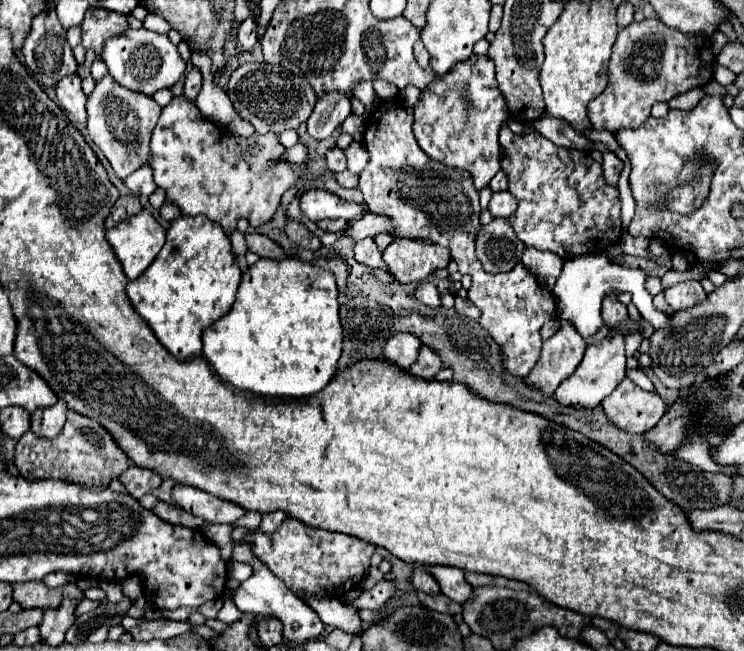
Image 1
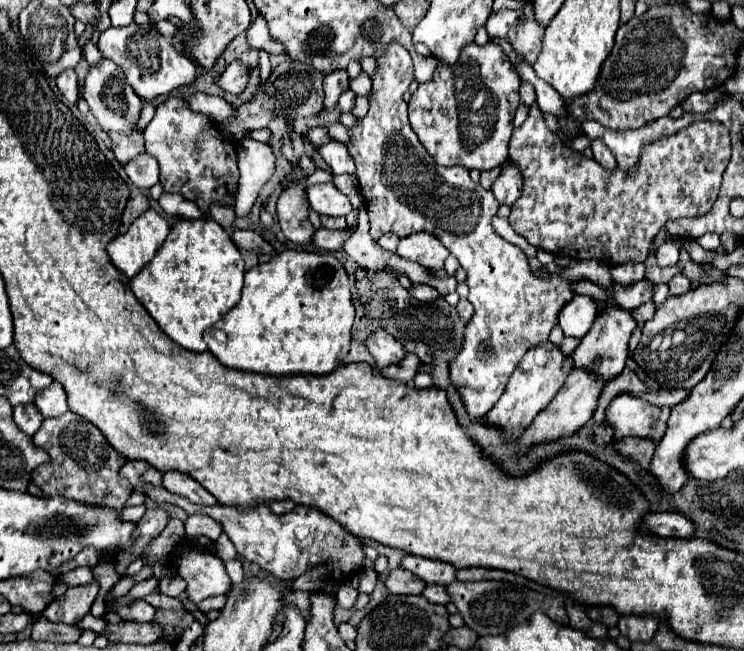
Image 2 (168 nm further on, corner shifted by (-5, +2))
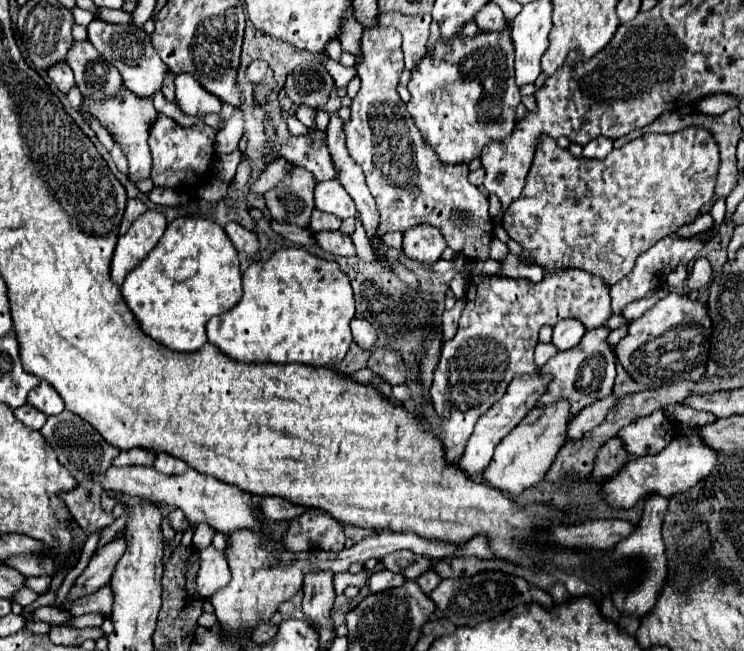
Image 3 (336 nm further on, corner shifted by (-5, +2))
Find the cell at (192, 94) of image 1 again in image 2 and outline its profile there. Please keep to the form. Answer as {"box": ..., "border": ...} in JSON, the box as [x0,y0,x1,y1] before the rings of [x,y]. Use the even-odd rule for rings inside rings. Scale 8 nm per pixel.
{"box":[217,61,249,95],"border":[[[239,61],[239,63],[231,63],[231,65],[225,69],[225,73],[217,79],[217,83],[219,83],[225,91],[229,91],[229,93],[233,93],[233,95],[239,95],[239,93],[245,91],[245,87],[247,87],[247,83],[249,83],[249,67],[243,65],[241,61]]]}

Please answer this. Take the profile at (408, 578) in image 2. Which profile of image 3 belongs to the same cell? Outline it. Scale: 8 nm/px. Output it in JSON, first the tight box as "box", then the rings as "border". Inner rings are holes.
{"box":[369,571,407,593],"border":[[[379,571],[379,573],[373,573],[371,579],[369,579],[369,589],[373,593],[377,591],[385,591],[385,589],[393,589],[393,587],[401,587],[407,579],[403,575],[397,575],[397,573],[391,573],[391,571]]]}

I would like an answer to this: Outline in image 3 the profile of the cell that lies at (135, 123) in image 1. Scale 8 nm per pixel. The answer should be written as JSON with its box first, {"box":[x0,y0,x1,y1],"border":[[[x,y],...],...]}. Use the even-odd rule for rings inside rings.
{"box":[67,41,123,103],"border":[[[75,41],[67,55],[67,63],[75,73],[77,87],[91,101],[105,103],[107,99],[115,99],[123,89],[123,79],[117,67],[105,63],[89,41]]]}

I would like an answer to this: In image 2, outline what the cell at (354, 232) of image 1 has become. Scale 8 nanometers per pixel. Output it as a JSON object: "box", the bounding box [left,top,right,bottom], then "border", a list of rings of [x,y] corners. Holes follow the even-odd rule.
{"box":[311,229,349,251],"border":[[[319,229],[313,233],[313,239],[311,243],[317,247],[317,249],[323,249],[323,251],[337,251],[343,247],[343,243],[349,239],[349,229],[343,229],[343,231],[329,231],[329,229]]]}

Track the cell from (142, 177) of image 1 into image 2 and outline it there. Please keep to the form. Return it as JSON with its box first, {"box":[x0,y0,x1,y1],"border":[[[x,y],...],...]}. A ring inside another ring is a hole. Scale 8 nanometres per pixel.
{"box":[123,153,159,189],"border":[[[149,153],[133,157],[127,165],[123,165],[123,169],[129,175],[131,183],[139,189],[151,189],[155,183],[159,183],[157,159],[153,159]]]}

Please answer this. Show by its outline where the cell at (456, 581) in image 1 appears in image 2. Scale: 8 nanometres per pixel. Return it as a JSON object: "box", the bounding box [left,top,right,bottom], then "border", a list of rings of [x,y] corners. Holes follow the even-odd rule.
{"box":[401,555,455,587],"border":[[[405,555],[401,559],[401,567],[419,575],[425,583],[437,583],[437,585],[445,587],[451,581],[455,581],[455,567],[445,561],[425,559],[425,557],[417,557],[417,555]]]}

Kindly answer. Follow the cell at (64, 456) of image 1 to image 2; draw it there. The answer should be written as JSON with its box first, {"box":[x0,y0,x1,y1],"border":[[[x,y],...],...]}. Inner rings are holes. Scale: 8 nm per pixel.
{"box":[33,411,133,509],"border":[[[67,411],[61,417],[49,417],[33,435],[33,443],[45,449],[51,457],[47,465],[41,465],[33,471],[33,483],[41,491],[51,491],[43,495],[47,497],[61,495],[77,503],[89,503],[89,505],[101,505],[113,509],[125,507],[125,501],[133,493],[133,485],[121,483],[119,469],[127,459],[107,443],[103,433],[91,421],[71,411]]]}

